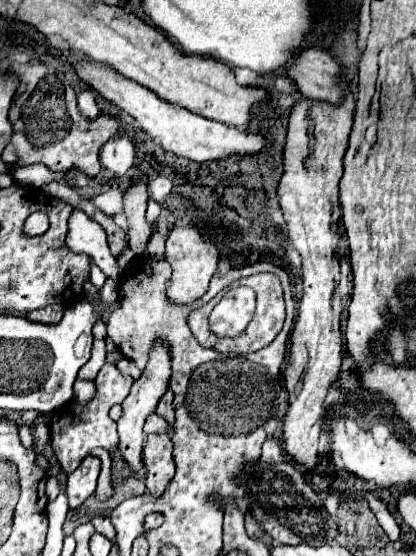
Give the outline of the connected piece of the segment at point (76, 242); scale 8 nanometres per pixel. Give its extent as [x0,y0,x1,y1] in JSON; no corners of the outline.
[65,210,123,280]

